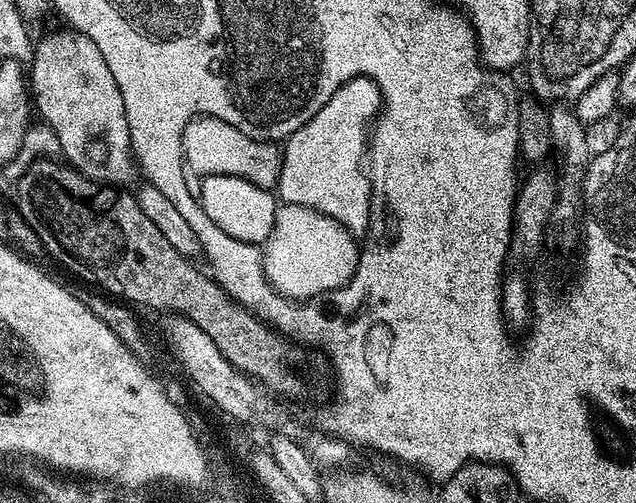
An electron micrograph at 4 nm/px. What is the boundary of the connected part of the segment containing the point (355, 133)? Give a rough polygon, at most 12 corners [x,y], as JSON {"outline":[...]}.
{"outline":[[341,85],[286,139],[277,192],[354,235],[369,227],[363,169],[383,103]]}

